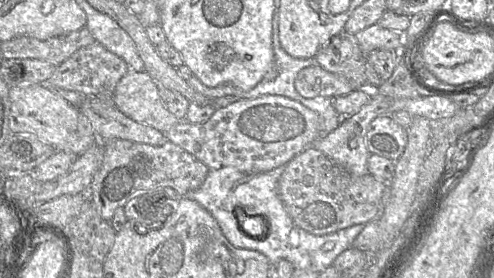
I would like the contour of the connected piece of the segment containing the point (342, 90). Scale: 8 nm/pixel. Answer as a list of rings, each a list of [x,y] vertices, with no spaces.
[[[318,64],[299,71],[295,79],[295,89],[300,96],[306,99],[336,98],[354,91],[344,76],[328,72]]]

